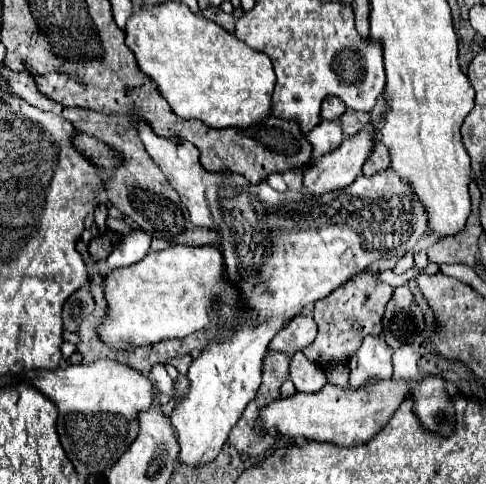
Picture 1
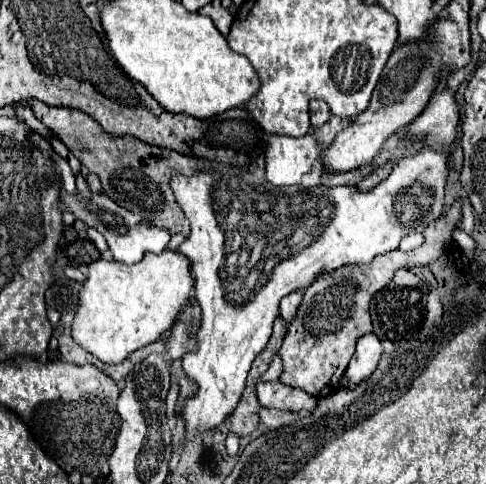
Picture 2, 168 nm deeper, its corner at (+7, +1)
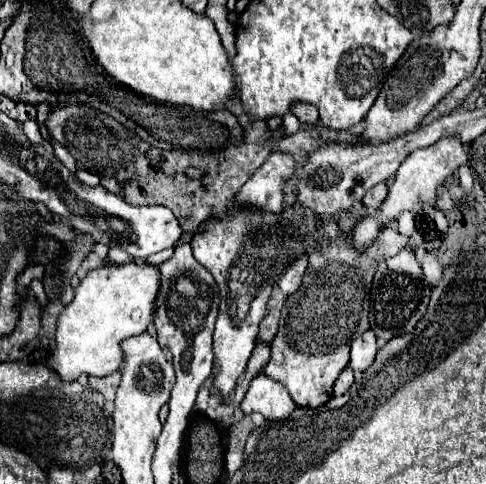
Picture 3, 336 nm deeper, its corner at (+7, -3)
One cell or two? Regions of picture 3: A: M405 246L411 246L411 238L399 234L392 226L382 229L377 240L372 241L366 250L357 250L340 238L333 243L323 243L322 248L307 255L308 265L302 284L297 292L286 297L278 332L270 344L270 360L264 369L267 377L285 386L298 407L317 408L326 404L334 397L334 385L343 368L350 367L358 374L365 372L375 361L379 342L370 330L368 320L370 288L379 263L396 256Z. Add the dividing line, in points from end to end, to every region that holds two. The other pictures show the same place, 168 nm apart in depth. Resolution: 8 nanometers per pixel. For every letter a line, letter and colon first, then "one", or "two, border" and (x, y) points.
A: two, border (369, 329), (350, 344), (348, 366)

